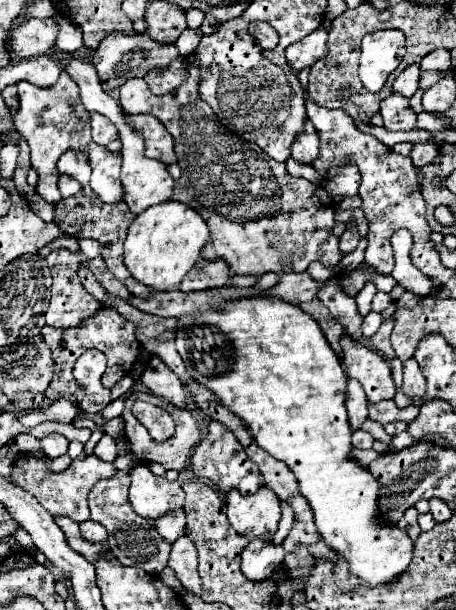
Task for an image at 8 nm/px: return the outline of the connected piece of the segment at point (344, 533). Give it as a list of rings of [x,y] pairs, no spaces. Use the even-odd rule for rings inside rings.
[[[251,297],[231,301],[221,309],[179,317],[175,343],[189,375],[209,387],[225,407],[247,423],[261,449],[289,465],[299,481],[301,495],[313,509],[319,535],[337,555],[347,561],[349,571],[371,587],[391,583],[403,575],[413,559],[413,539],[401,531],[399,525],[383,521],[379,515],[381,485],[365,467],[349,457],[353,445],[351,425],[345,411],[347,377],[341,359],[335,351],[331,351],[319,323],[315,323],[315,319],[299,307],[291,307],[291,303]]]

